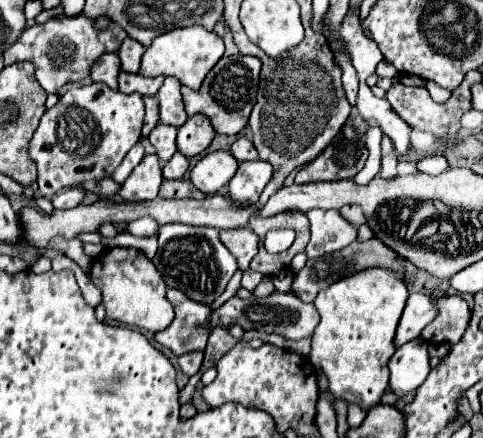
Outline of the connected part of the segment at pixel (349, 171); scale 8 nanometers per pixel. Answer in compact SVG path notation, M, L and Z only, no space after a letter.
M348 127L348 137L334 139L328 149L312 163L296 173L296 183L312 183L310 177L326 177L324 181L352 179L366 163L368 149L354 127Z

